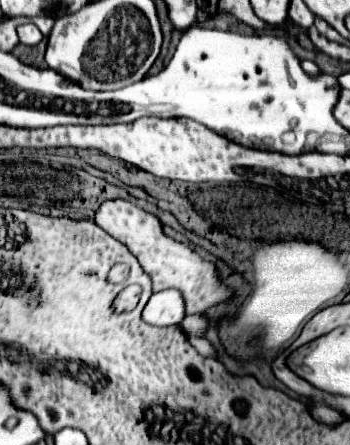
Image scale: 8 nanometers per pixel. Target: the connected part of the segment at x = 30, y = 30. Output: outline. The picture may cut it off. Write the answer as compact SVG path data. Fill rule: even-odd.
M22 24L22 26L18 26L16 32L18 32L20 42L26 46L36 46L42 40L42 32L38 30L36 24Z

